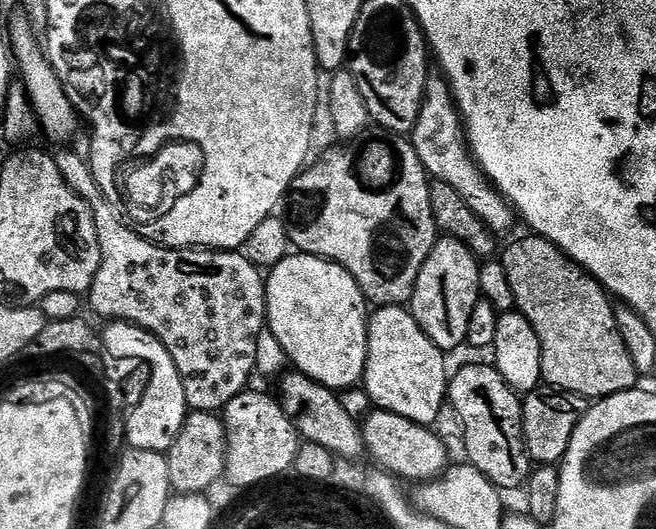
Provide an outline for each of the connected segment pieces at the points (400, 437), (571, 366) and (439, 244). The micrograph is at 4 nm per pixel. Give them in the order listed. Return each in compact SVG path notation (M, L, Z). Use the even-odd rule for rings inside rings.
M372 410L362 420L360 434L364 439L364 451L369 457L372 455L371 463L375 467L404 482L423 482L443 476L450 464L447 446L432 431L431 427L415 424L410 418L402 418L393 412Z
M528 235L514 241L502 252L502 259L506 278L510 278L510 290L514 290L515 311L521 312L530 326L534 326L534 334L538 334L538 342L542 346L543 383L549 389L577 392L585 398L613 396L637 387L634 362L630 362L626 342L622 342L622 334L618 334L616 311L605 285L568 257L559 244L553 244L551 239L543 236Z
M437 239L430 250L430 258L422 266L412 291L410 311L418 326L438 346L441 352L451 354L455 348L464 348L468 339L470 314L481 299L480 264L477 257L457 240Z

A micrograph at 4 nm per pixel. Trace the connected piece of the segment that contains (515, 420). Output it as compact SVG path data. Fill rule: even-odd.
M491 363L468 364L451 373L446 397L464 427L467 463L474 465L491 484L501 490L523 489L534 467L524 448L524 410L522 400L504 381Z

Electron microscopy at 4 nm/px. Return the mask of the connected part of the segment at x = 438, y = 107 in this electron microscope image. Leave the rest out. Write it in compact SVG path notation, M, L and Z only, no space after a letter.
M440 74L429 75L424 87L424 101L418 114L418 122L412 128L410 139L425 172L432 180L441 180L458 190L462 202L478 216L493 234L508 232L512 228L514 209L495 187L487 175L480 171L464 131L464 121L456 108L454 94L448 89L447 79Z

